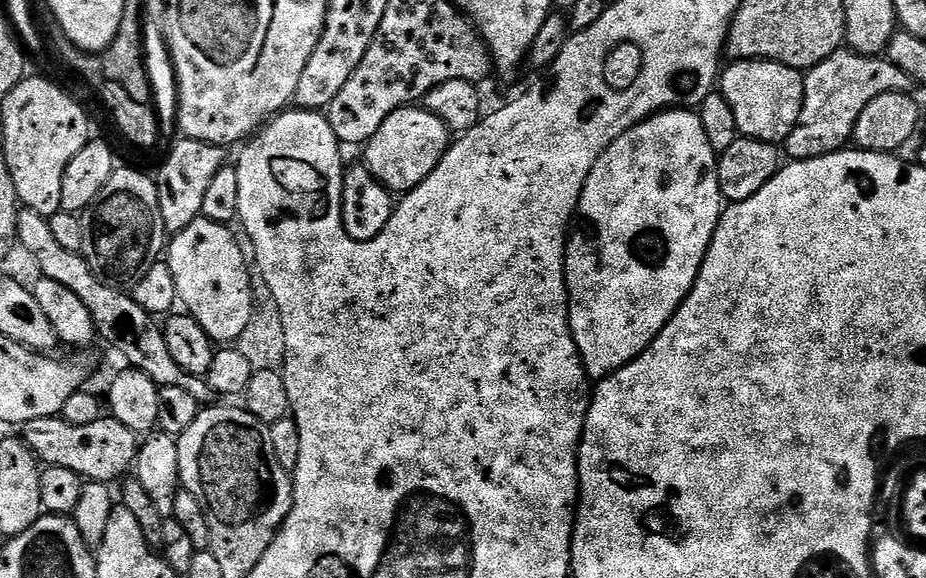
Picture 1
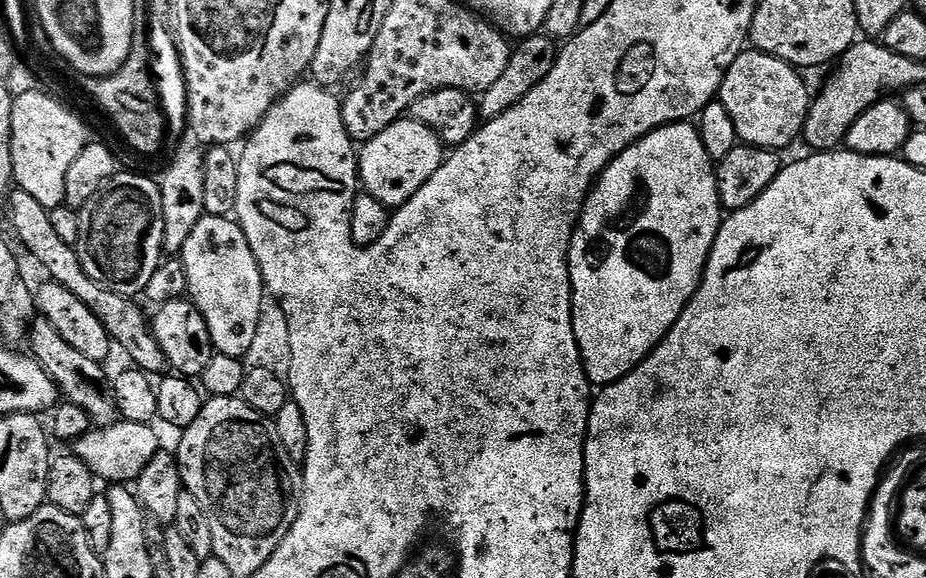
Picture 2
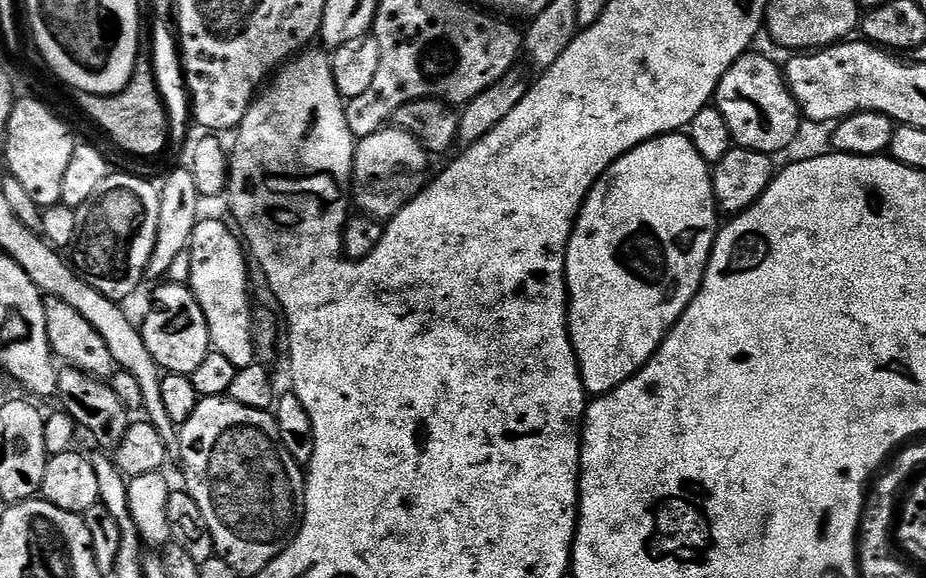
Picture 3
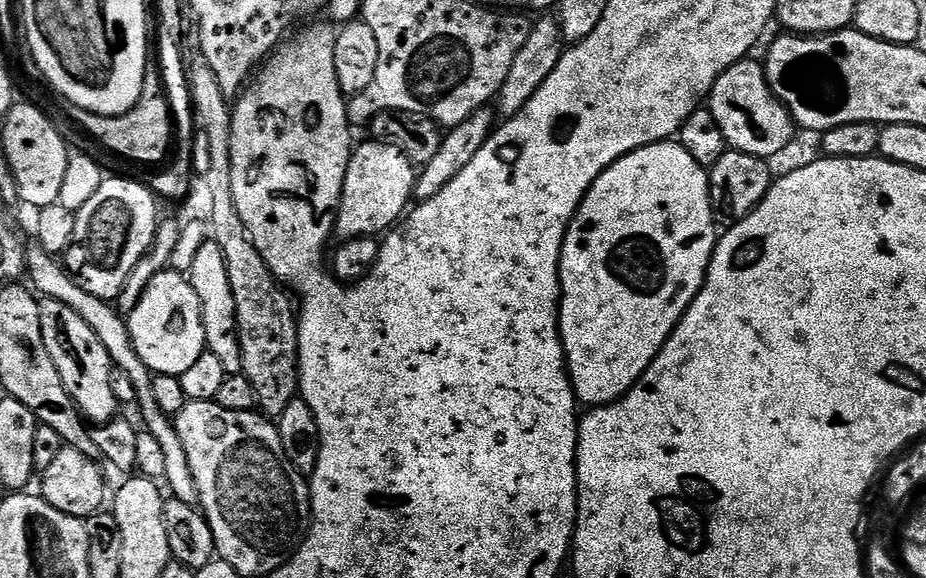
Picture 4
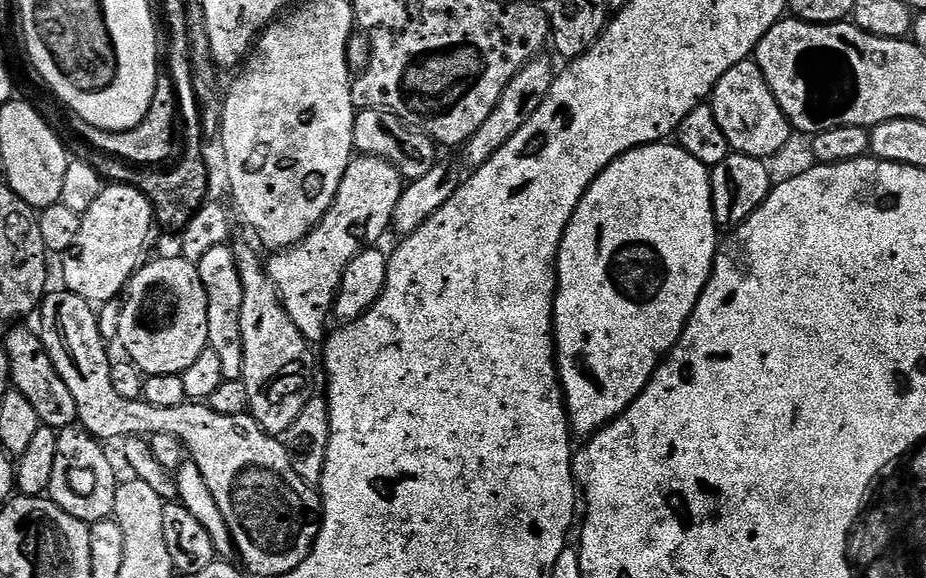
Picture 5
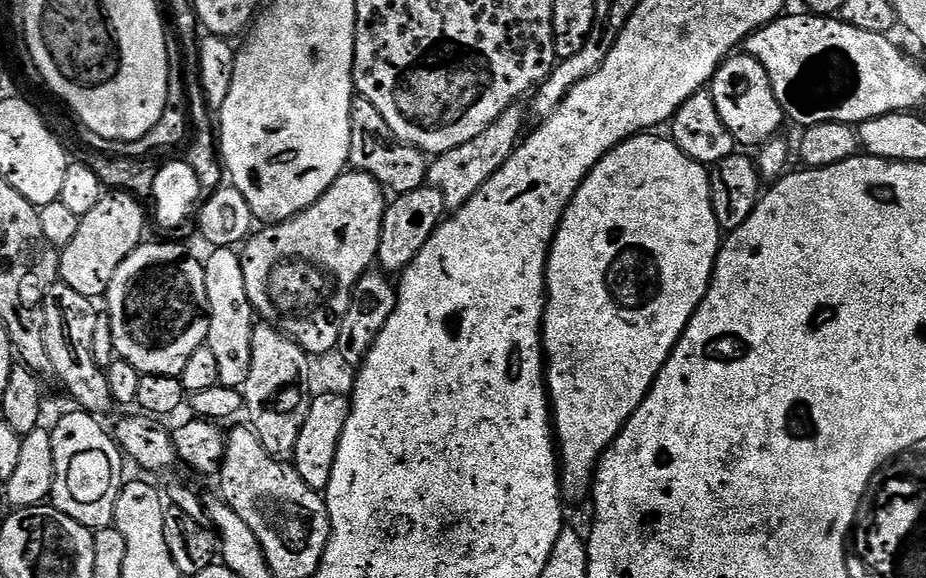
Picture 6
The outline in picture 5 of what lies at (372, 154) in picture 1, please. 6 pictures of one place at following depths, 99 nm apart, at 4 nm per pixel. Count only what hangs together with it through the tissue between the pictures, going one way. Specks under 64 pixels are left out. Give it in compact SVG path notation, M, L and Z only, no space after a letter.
M357 155L355 159L349 164L347 161L335 185L330 210L320 223L303 238L297 239L291 248L273 251L269 255L272 257L266 260L268 277L282 298L286 314L290 314L294 326L298 326L310 342L325 339L329 331L328 316L330 320L336 292L340 289L346 266L350 266L350 258L364 248L381 243L384 231L392 228L394 206L398 206L398 198L406 187L404 177L398 169L390 166L390 162L373 156Z

